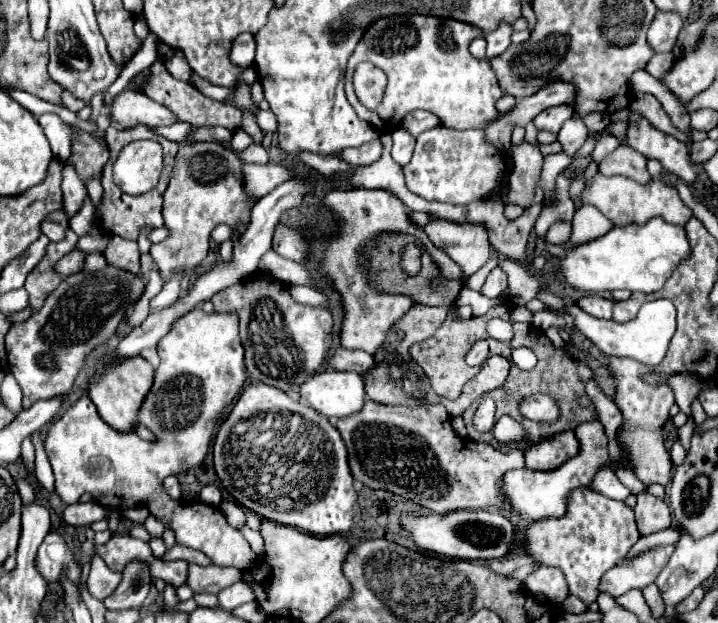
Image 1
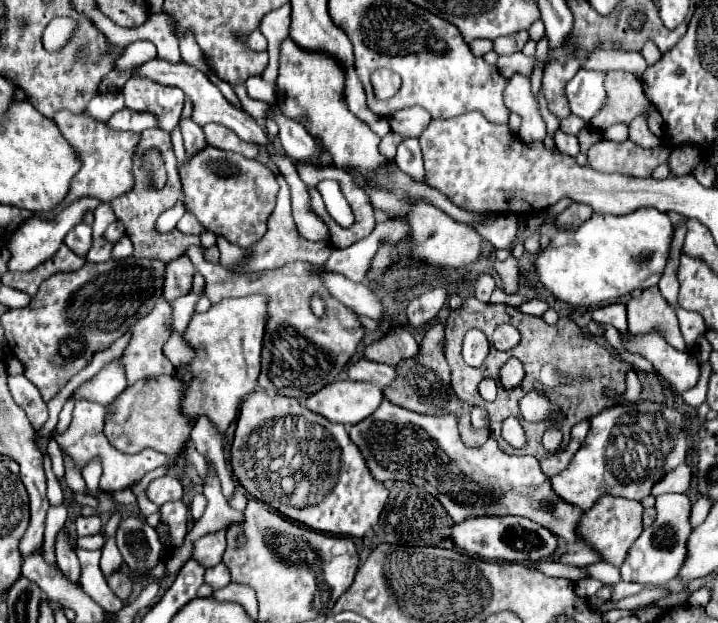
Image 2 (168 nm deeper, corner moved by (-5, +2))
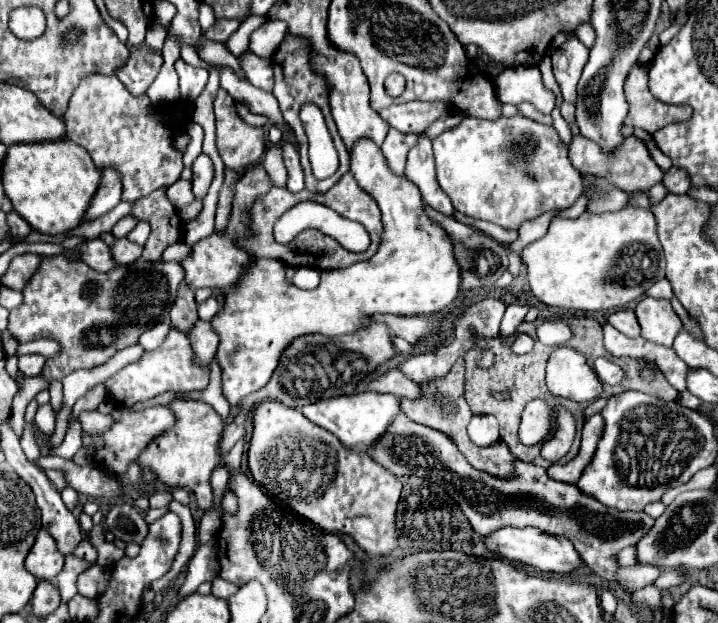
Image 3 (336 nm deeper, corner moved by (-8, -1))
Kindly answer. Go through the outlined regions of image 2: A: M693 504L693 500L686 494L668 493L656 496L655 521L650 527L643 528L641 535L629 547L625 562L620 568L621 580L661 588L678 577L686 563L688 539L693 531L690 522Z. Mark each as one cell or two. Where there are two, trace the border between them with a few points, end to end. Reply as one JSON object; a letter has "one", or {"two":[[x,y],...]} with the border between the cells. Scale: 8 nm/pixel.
{"A":"one"}

